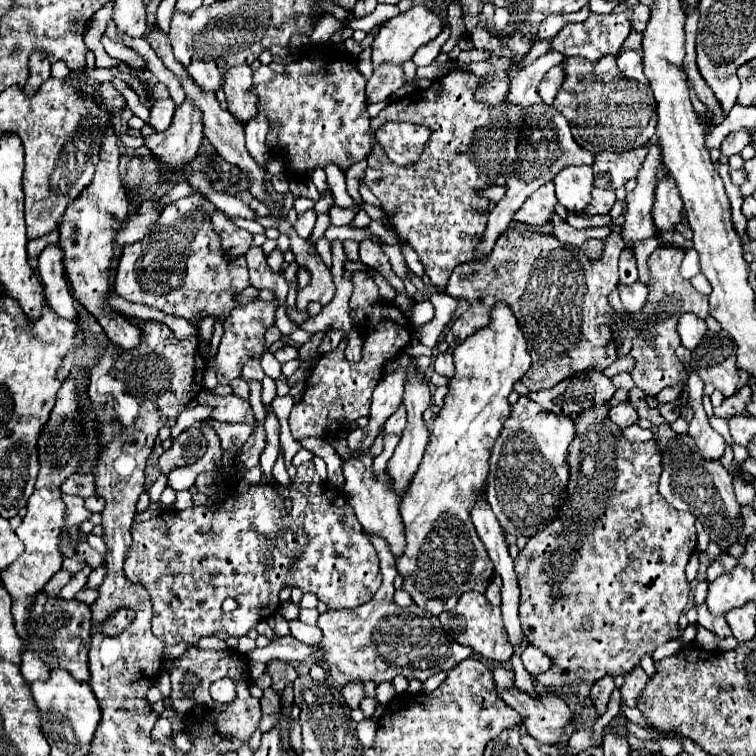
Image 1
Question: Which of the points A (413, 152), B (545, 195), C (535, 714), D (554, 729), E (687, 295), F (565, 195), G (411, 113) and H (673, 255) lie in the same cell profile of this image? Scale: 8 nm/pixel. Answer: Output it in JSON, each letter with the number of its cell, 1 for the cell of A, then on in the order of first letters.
{"A":1,"B":2,"C":3,"D":3,"E":4,"F":5,"G":6,"H":4}

